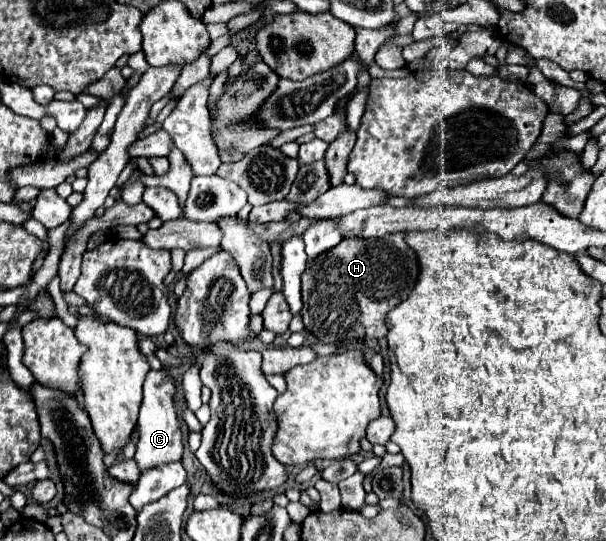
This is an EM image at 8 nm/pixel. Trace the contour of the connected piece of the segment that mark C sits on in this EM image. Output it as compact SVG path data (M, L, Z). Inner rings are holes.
M165 369L149 371L143 385L143 405L139 413L139 441L135 453L135 461L139 463L141 471L183 457L181 419L175 409L173 397L175 397L175 379Z

